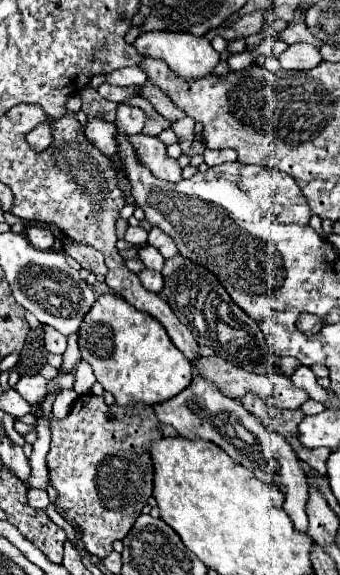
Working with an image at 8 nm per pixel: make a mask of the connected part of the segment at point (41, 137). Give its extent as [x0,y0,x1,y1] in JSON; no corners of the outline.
[27,124,51,152]

